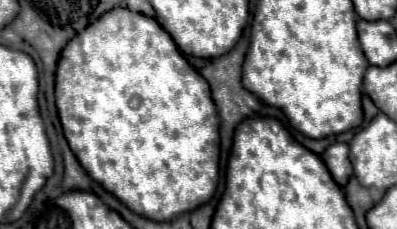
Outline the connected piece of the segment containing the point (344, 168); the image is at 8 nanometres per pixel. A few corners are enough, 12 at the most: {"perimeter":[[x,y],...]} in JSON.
{"perimeter":[[334,143],[322,161],[334,181],[344,187],[352,175],[348,145]]}

